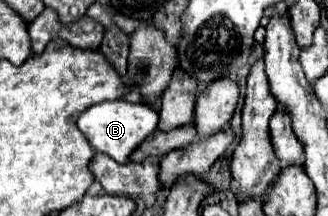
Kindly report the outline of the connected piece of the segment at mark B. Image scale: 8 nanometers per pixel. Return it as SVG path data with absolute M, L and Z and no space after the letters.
M113 99L113 101L101 101L89 109L85 109L79 119L77 127L87 137L91 147L95 151L107 153L115 161L127 163L133 149L137 149L155 129L157 129L159 113L143 103L129 103L125 99Z

